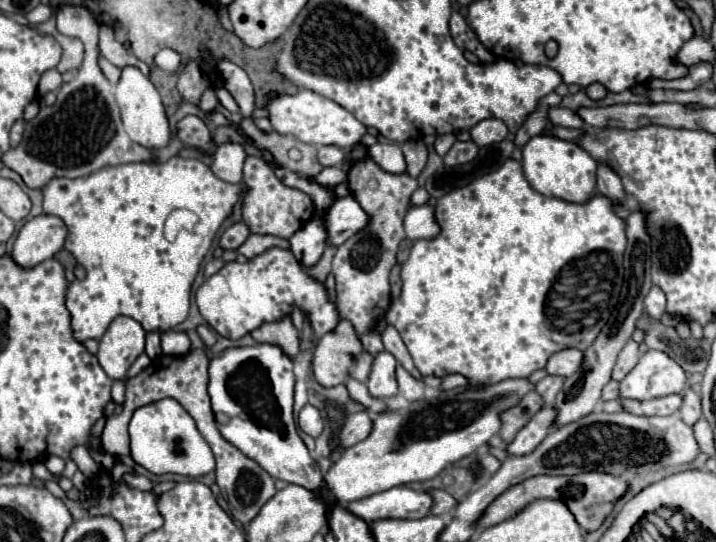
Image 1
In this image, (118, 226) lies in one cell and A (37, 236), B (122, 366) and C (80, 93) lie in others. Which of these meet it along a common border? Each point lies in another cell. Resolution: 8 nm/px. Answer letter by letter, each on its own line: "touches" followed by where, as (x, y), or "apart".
A: touches (63, 224)
B: touches (125, 316)
C: touches (97, 170)

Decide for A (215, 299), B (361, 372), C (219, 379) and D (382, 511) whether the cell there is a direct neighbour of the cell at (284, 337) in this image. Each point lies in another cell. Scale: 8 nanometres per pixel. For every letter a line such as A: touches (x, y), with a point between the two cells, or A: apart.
A: touches (269, 321)
B: apart
C: touches (278, 347)
D: apart

